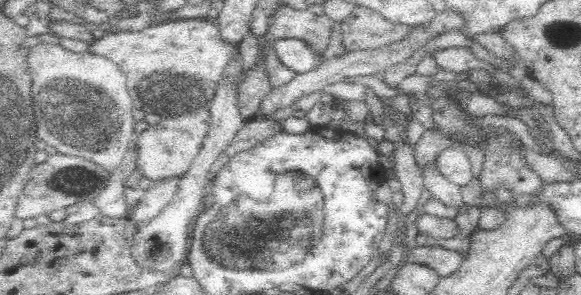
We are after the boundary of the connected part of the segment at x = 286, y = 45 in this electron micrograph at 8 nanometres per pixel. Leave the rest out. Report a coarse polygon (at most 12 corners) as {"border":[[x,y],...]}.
{"border":[[297,39],[271,47],[285,69],[304,75],[316,67],[314,52]]}

